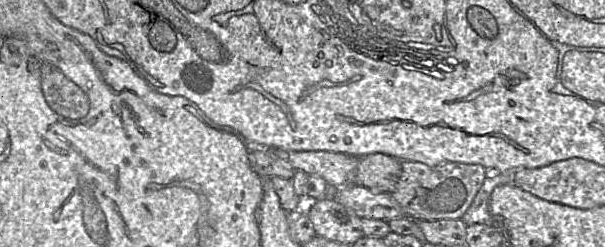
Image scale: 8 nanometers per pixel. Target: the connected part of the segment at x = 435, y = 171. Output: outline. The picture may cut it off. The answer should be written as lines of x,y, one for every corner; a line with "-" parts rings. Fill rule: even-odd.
401,160
401,175
395,190
391,194
408,218
415,220
462,219
482,187
488,172
490,171
480,164
446,162
429,166
421,162

